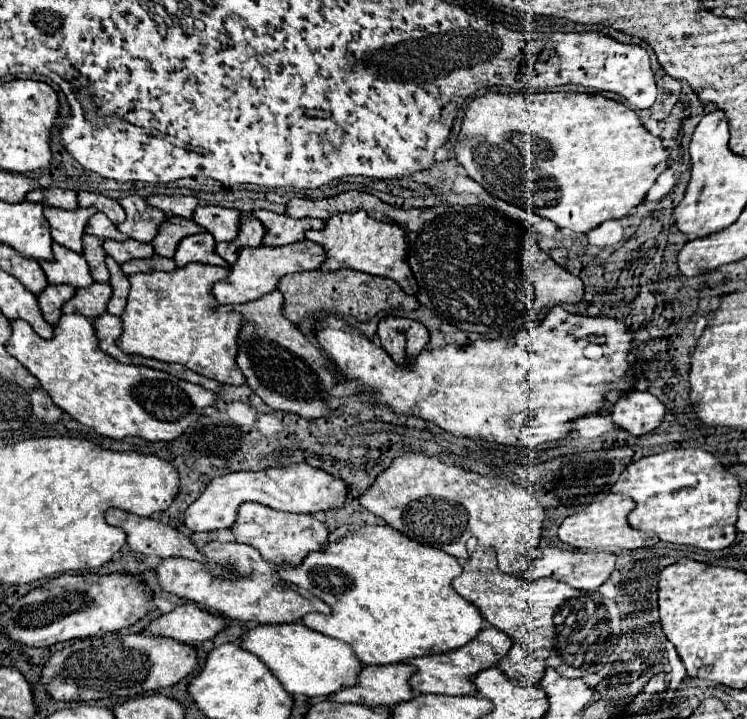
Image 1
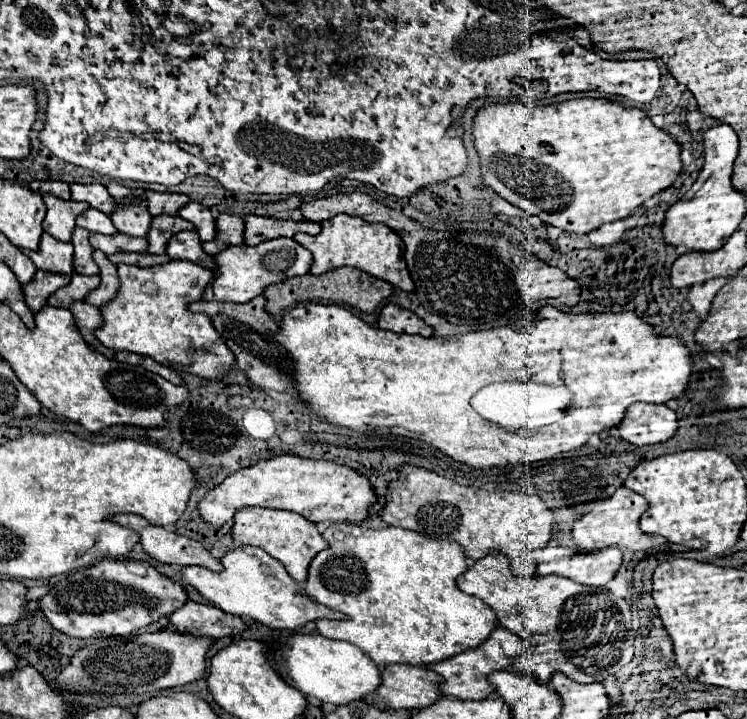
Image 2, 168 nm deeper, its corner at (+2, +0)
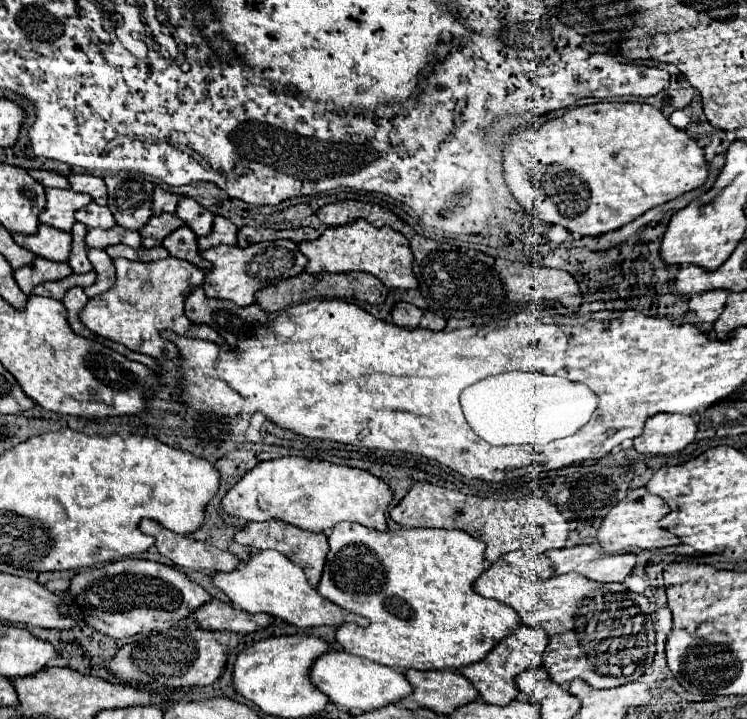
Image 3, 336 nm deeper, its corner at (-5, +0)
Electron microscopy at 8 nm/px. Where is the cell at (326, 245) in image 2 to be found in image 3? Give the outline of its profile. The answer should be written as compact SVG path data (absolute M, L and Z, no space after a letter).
M358 218L344 226L330 226L322 232L318 240L308 240L300 244L302 254L308 258L306 272L320 274L320 272L368 272L382 280L388 288L418 288L418 280L412 274L412 250L408 240L392 230L390 226L374 228L370 222Z

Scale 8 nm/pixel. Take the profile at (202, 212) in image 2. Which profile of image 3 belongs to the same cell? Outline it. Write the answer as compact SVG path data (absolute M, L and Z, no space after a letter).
M184 198L180 204L178 204L178 210L176 210L176 216L182 218L186 222L188 228L194 230L196 236L206 236L212 232L212 220L214 220L214 214L210 210L206 210L204 206L200 206L196 200L192 198Z

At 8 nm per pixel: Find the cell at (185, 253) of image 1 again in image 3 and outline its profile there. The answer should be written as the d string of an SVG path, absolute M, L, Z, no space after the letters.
M182 226L182 228L174 230L170 236L166 236L162 246L174 258L188 260L188 262L192 262L194 266L198 266L202 270L212 270L212 262L202 258L202 252L198 250L198 244L196 244L196 234L188 226Z

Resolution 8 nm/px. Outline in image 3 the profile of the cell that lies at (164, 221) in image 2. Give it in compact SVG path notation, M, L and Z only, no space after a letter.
M158 214L148 220L148 224L142 228L142 246L154 248L160 246L166 236L170 236L174 230L184 226L184 222L176 214Z

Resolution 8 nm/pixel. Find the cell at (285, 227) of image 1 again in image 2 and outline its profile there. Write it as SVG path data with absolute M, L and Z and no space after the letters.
M245 216L245 244L257 246L265 240L273 240L279 236L293 238L297 232L305 234L319 234L321 226L315 222L293 222L293 220L275 220L275 218L263 218L263 216Z

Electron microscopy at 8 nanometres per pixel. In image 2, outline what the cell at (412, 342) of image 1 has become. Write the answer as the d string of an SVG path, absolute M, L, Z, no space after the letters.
M387 304L381 310L379 316L379 328L391 330L391 332L407 332L407 334L419 334L419 336L431 336L433 328L427 326L415 312L405 310L397 304Z

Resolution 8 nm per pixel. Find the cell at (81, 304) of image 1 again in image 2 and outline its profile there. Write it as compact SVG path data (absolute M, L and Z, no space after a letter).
M73 274L71 282L63 288L59 288L55 294L51 294L51 298L47 298L49 306L57 306L57 308L69 308L71 302L75 300L85 300L85 296L95 290L99 286L101 278L99 276L81 276L81 274Z

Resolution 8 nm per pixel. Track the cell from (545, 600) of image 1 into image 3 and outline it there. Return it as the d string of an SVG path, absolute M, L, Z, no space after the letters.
M504 554L494 564L490 564L488 570L484 570L484 574L474 582L472 588L484 598L494 598L514 608L524 624L528 626L536 624L546 630L550 642L546 646L542 666L546 668L546 672L556 684L564 684L564 682L572 682L574 678L580 678L594 688L614 688L638 680L638 676L652 664L654 650L656 650L654 648L656 632L650 616L652 614L650 602L648 598L626 590L624 584L600 584L576 572L542 580L536 574L530 574L530 570L524 564L516 568L516 562L508 562Z

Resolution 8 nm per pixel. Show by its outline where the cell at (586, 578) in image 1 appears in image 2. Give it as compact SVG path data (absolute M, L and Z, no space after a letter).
M605 548L591 554L577 554L573 558L539 564L537 574L561 574L587 586L605 586L615 576L621 562L623 556L619 548Z

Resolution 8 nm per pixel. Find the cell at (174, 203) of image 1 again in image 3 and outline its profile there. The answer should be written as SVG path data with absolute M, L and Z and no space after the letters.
M156 186L154 188L154 206L152 206L152 212L154 214L164 214L164 212L174 214L176 212L176 206L178 206L178 202L182 198L184 198L182 194L172 194L172 192Z

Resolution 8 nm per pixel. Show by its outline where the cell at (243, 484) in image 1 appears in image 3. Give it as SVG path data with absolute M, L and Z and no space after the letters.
M286 456L258 462L226 492L222 508L228 516L254 522L278 518L312 532L324 532L342 520L358 522L374 530L386 530L386 510L390 502L392 490L388 484L366 470Z

